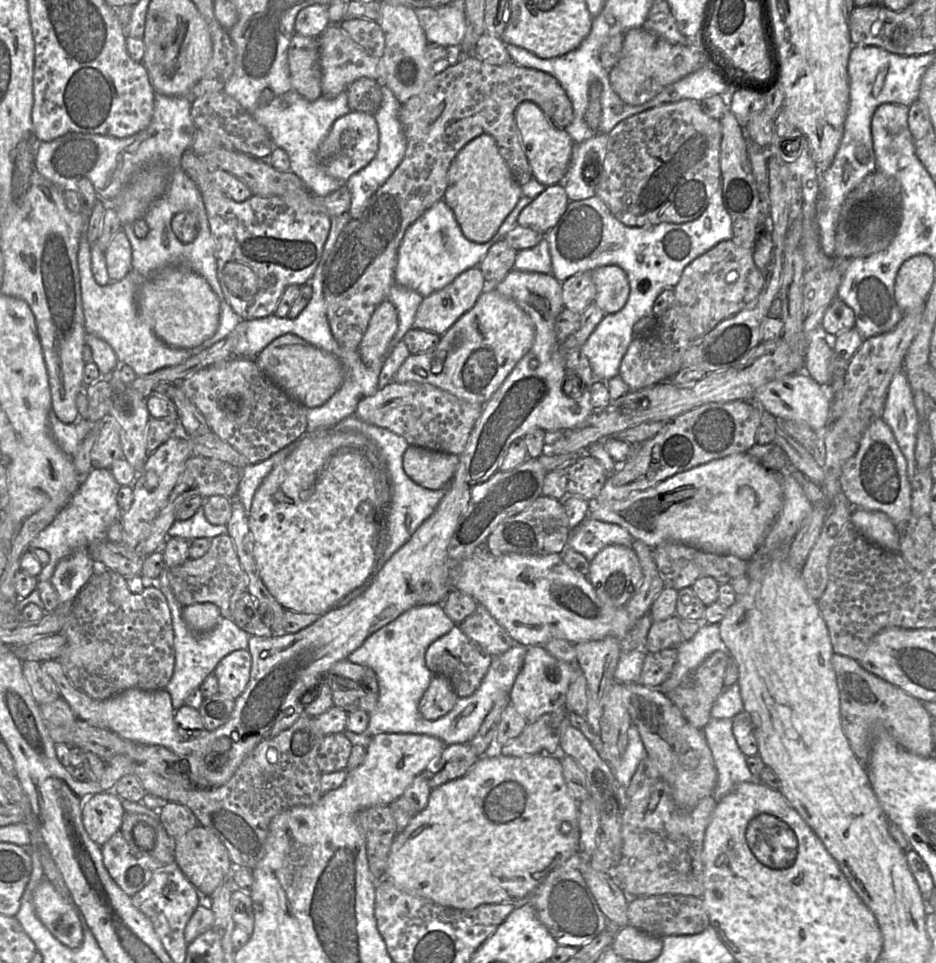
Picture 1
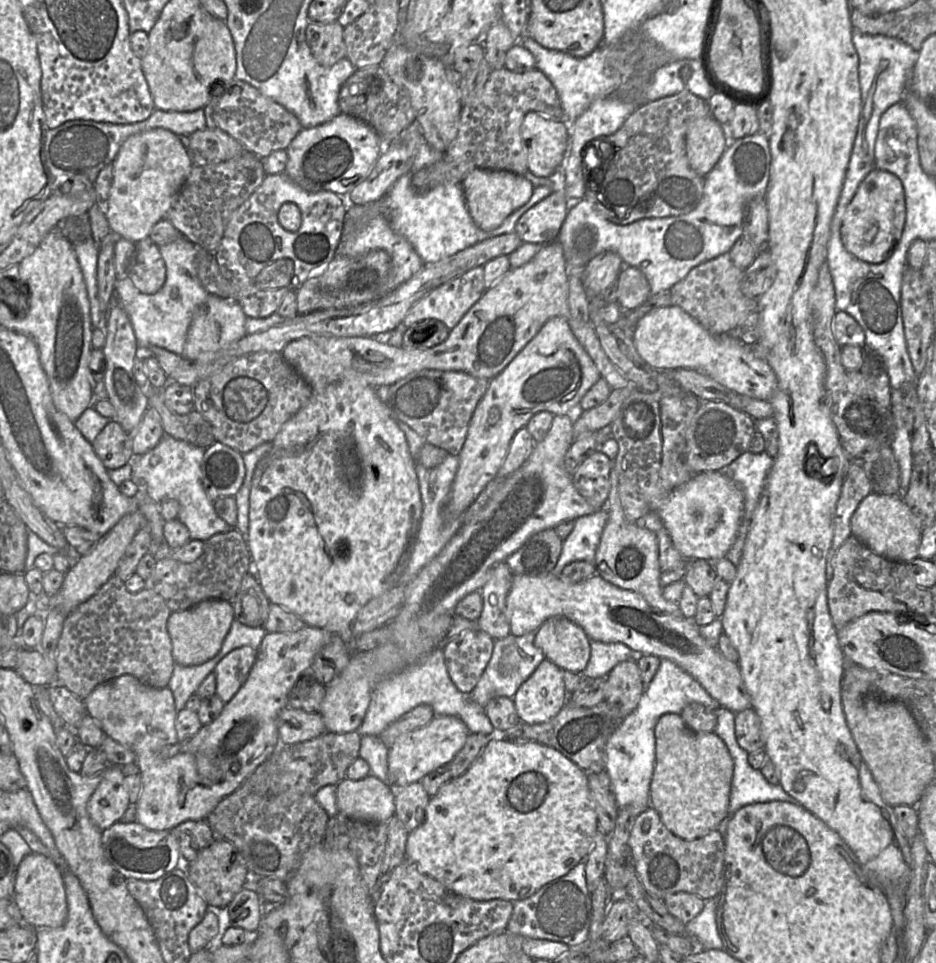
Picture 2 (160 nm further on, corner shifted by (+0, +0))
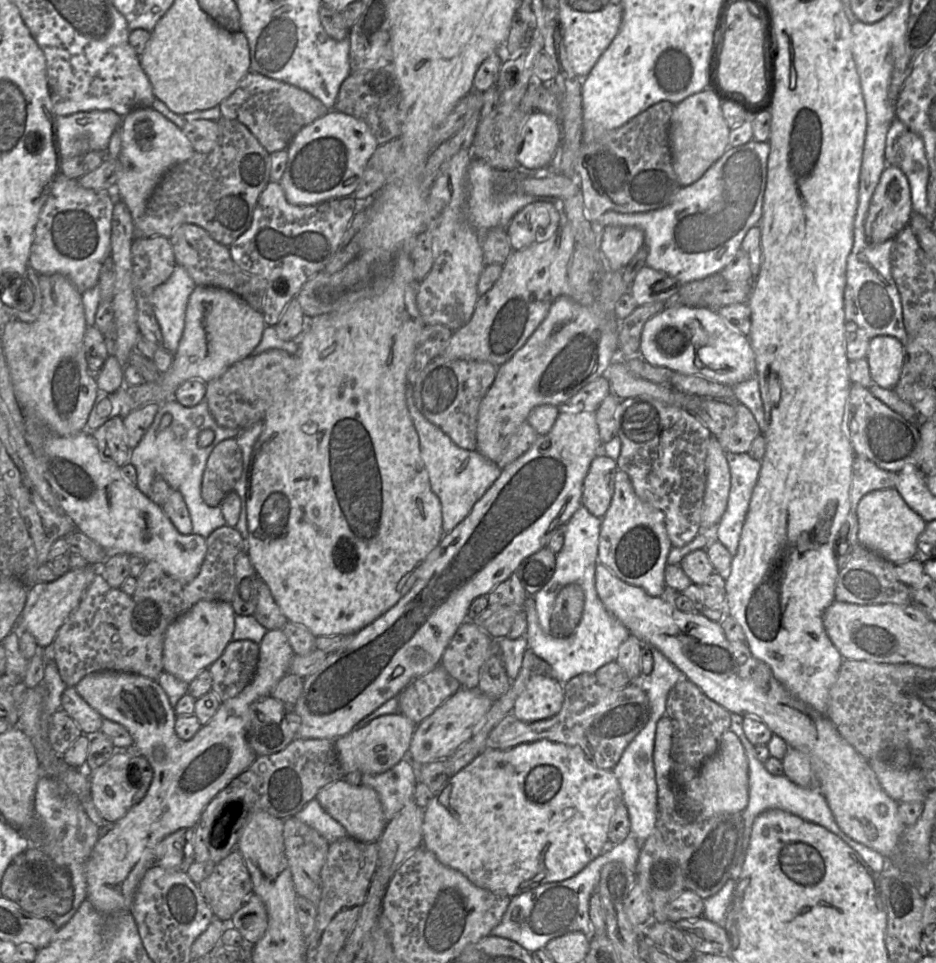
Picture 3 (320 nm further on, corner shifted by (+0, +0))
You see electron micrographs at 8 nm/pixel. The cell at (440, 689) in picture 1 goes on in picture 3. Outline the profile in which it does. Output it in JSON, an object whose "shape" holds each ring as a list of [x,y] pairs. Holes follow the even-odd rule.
{"shape":[[[400,712],[382,715],[363,727],[355,728],[334,740],[339,764],[344,776],[353,771],[362,774],[383,773],[408,755],[416,724]]]}

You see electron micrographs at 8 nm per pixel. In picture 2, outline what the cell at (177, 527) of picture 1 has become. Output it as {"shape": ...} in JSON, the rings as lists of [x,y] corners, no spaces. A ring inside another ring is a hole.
{"shape":[[[165,441],[159,448],[137,455],[134,462],[134,475],[146,482],[148,496],[156,503],[172,498],[179,502],[178,519],[188,528],[190,538],[207,541],[218,533],[233,529],[215,512],[213,501],[206,495],[201,481],[201,462],[206,448],[184,441]],[[151,457],[159,458],[157,465],[151,465]]]}

